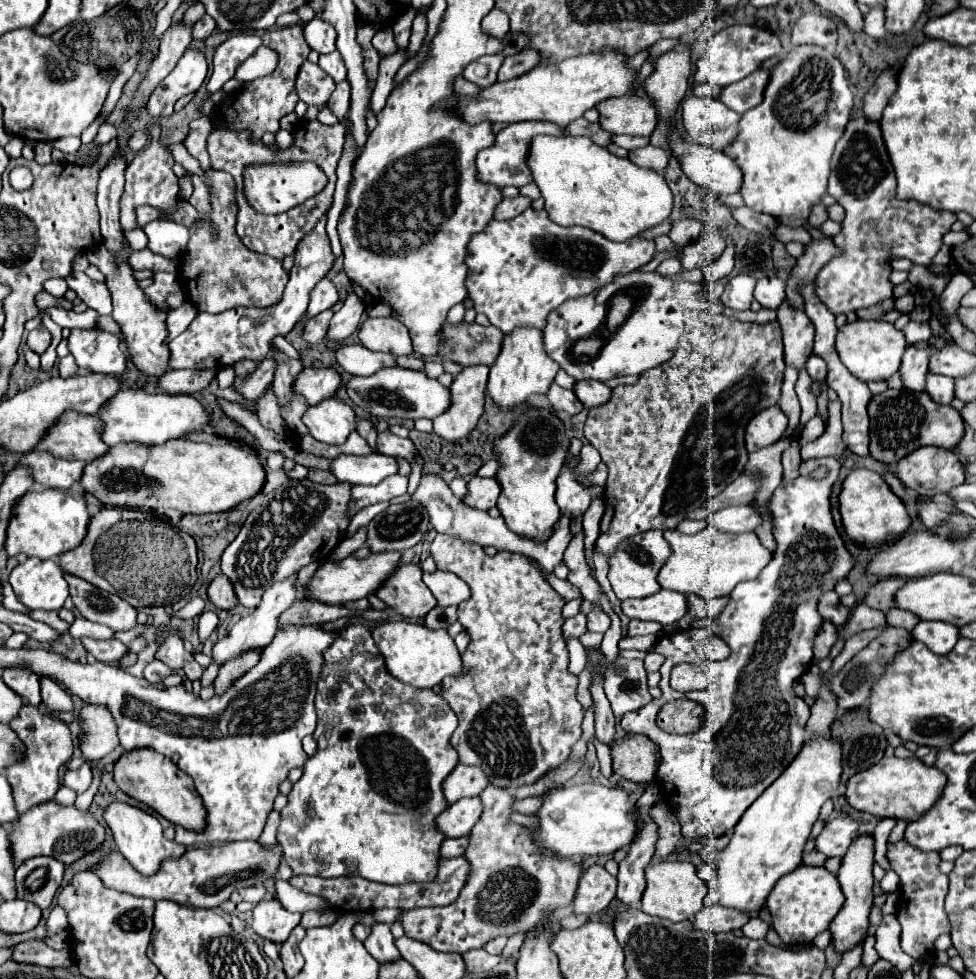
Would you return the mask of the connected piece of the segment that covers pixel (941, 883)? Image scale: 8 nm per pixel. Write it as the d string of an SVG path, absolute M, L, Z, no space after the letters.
M905 838L899 842L887 842L887 860L891 868L901 878L903 890L903 908L899 908L897 918L903 926L901 948L913 958L925 958L927 948L933 948L933 942L939 934L949 934L949 918L943 910L943 902L949 888L949 878L939 870L941 856L939 852L921 852L913 848Z

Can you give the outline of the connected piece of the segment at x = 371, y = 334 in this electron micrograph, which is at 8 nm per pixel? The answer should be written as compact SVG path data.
M369 318L359 328L359 340L373 352L413 354L409 330L395 318Z

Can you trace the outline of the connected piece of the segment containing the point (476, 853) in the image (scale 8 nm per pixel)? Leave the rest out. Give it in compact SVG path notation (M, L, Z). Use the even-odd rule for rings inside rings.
M487 786L479 798L483 802L483 814L468 835L469 846L463 856L469 860L469 880L459 898L449 906L407 910L401 916L409 938L425 942L439 952L465 954L467 950L483 948L497 936L509 938L517 932L529 932L549 914L569 906L577 892L581 864L573 864L569 858L549 856L549 850L533 844L525 828L509 824L513 796L505 788Z

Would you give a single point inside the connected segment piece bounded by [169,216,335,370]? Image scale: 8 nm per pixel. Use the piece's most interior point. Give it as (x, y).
(212, 340)

